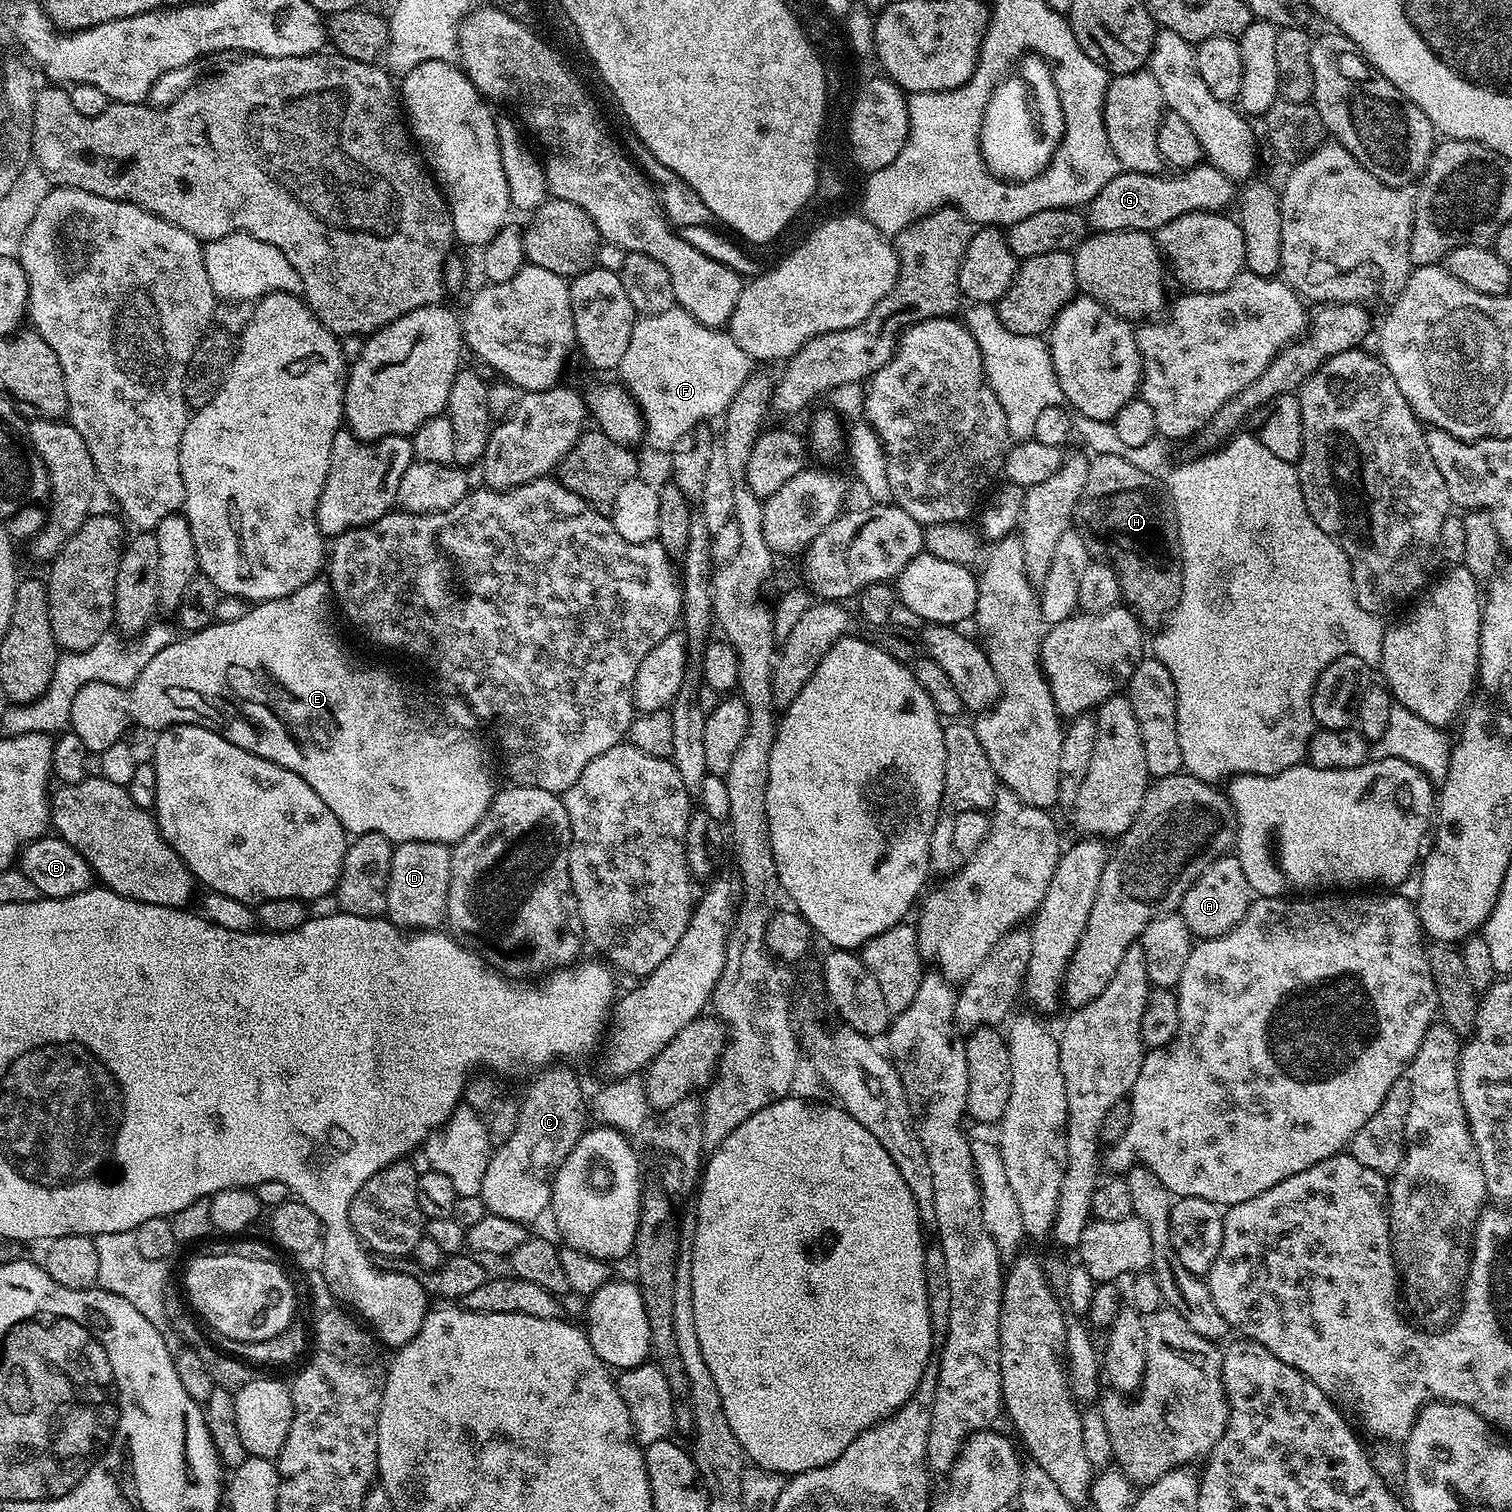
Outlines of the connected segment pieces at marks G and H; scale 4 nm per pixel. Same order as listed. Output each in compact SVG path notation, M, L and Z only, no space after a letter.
M1201 162L1194 168L1187 169L1186 174L1142 174L1121 170L1117 176L1110 178L1102 190L1093 198L1086 208L1086 219L1092 232L1146 232L1155 233L1156 229L1166 226L1166 222L1174 222L1174 218L1182 218L1182 214L1191 212L1224 212L1227 204L1237 199L1238 188L1233 180L1213 164Z
M1144 472L1144 480L1148 480L1148 484L1140 484L1140 488L1120 488L1120 492L1104 492L1104 496L1092 496L1092 492L1088 492L1088 488L1082 486L1074 520L1077 525L1081 524L1079 527L1093 541L1096 539L1104 543L1109 556L1107 559L1115 568L1116 576L1120 580L1123 603L1132 609L1145 629L1156 630L1176 611L1182 594L1180 542L1176 529L1176 511L1167 487L1151 472Z

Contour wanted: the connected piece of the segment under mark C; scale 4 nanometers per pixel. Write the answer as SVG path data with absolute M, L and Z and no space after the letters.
M556 1062L549 1067L539 1069L531 1077L532 1085L529 1086L528 1093L520 1104L520 1113L517 1114L516 1120L514 1119L510 1138L493 1151L490 1166L486 1166L486 1174L482 1178L482 1190L478 1200L479 1203L485 1204L488 1212L528 1226L531 1225L531 1220L536 1220L543 1212L545 1215L549 1211L556 1171L560 1169L570 1150L574 1150L578 1138L586 1131L586 1125L589 1123L587 1120L590 1120L590 1108L586 1100L584 1104L584 1092L580 1089L580 1080L568 1068L571 1067Z

